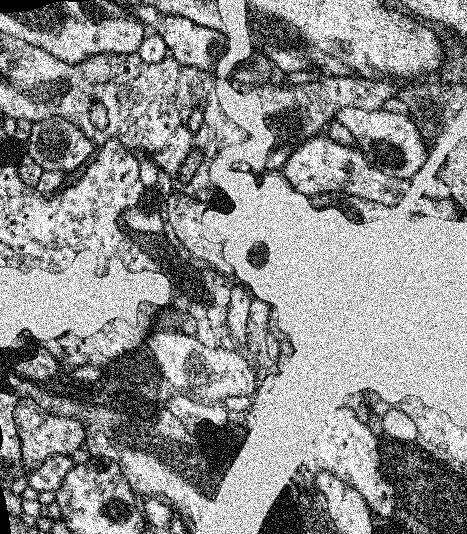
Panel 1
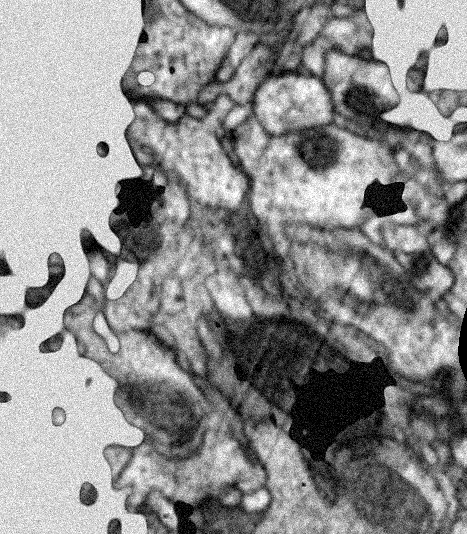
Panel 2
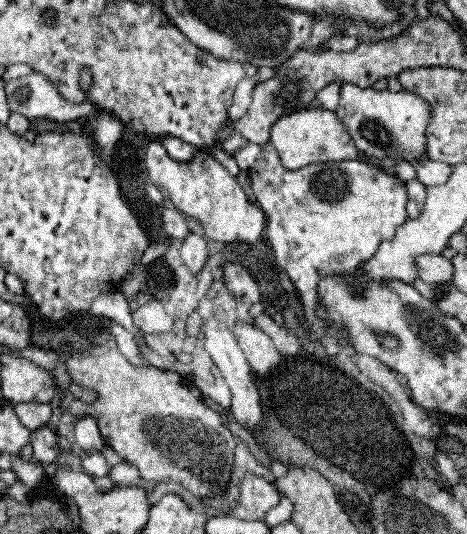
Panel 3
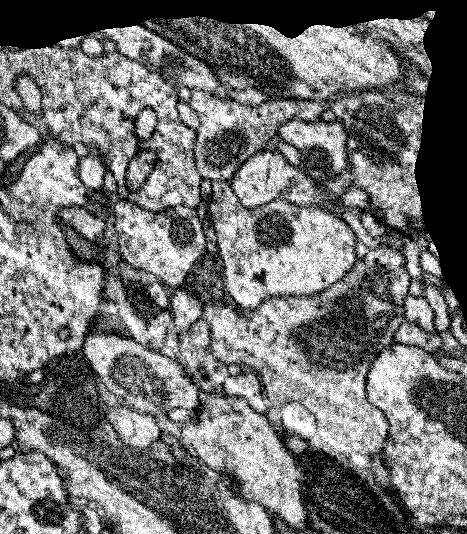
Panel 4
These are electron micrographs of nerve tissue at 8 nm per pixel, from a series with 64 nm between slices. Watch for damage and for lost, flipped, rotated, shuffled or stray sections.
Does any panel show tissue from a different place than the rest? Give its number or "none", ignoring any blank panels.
none

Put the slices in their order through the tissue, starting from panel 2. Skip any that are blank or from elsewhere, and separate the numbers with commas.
2, 3, 1, 4

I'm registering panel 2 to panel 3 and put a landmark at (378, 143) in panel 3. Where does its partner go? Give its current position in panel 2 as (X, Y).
(364, 111)

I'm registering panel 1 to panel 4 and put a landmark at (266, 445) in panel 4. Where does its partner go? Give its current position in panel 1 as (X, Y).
(373, 458)

